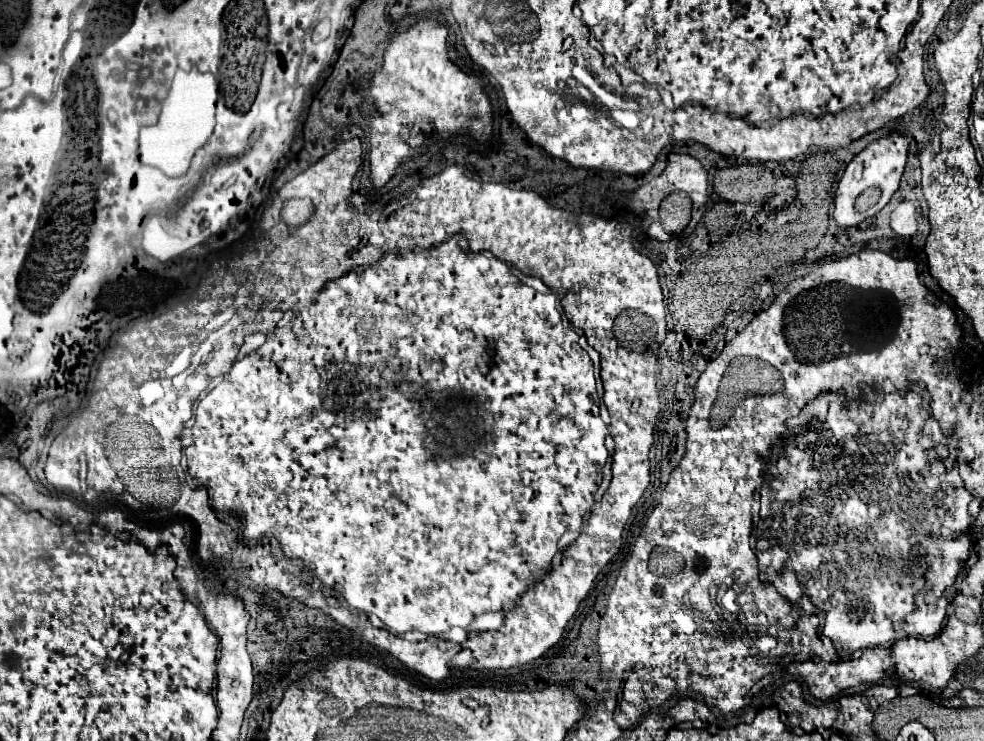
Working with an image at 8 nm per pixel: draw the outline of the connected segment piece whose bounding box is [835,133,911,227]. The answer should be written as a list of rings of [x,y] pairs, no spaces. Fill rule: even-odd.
[[[891,133],[887,137],[881,137],[873,143],[869,143],[861,153],[857,153],[853,157],[853,161],[847,165],[839,185],[837,185],[837,191],[835,191],[835,219],[837,219],[837,225],[841,227],[851,227],[851,225],[857,225],[861,221],[865,221],[867,217],[875,215],[879,209],[883,209],[891,195],[899,189],[899,181],[901,181],[901,175],[903,175],[903,169],[905,169],[905,163],[907,163],[907,155],[909,155],[909,137],[907,135],[901,135],[901,133]],[[867,187],[875,187],[883,191],[880,194],[878,202],[875,207],[859,213],[855,211],[855,199],[859,197],[859,193],[867,190]]]

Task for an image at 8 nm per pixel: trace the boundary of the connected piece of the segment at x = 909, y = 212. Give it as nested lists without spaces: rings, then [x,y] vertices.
[[[901,203],[893,213],[891,213],[891,229],[897,235],[913,235],[917,231],[917,213],[911,203]]]

